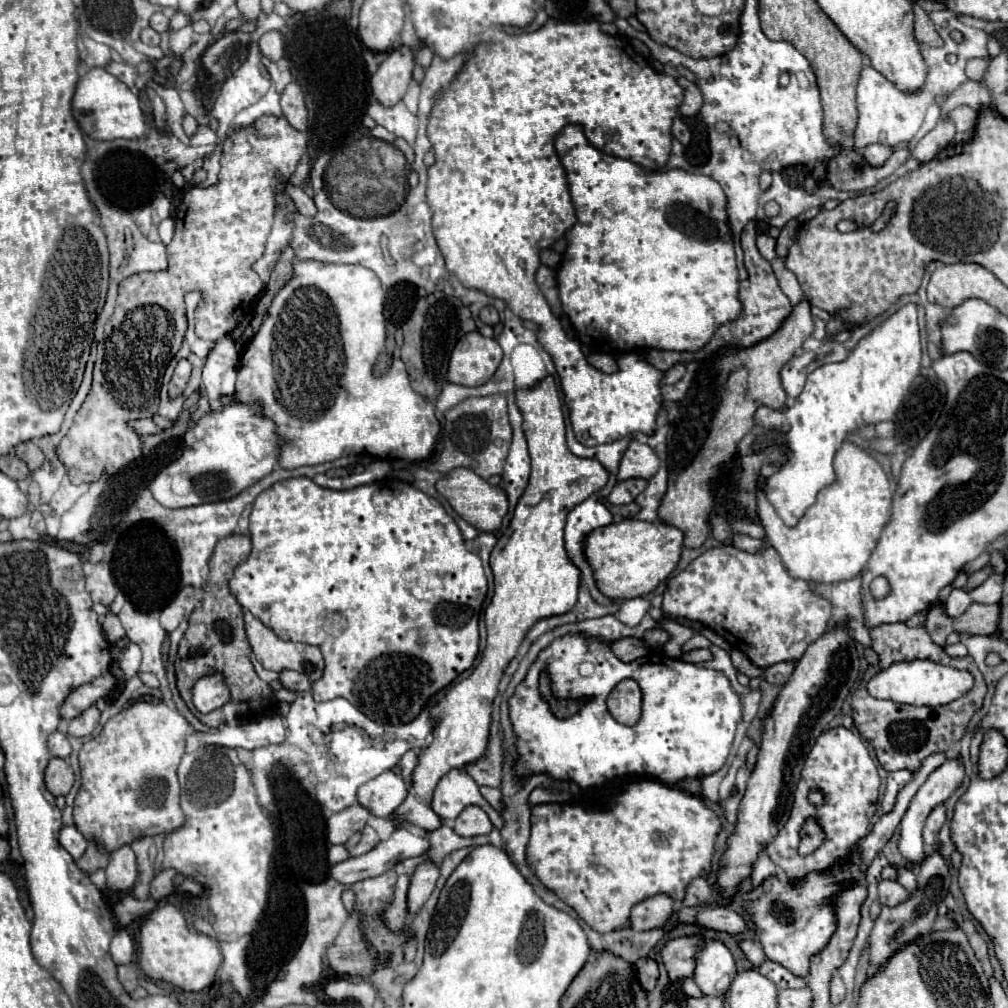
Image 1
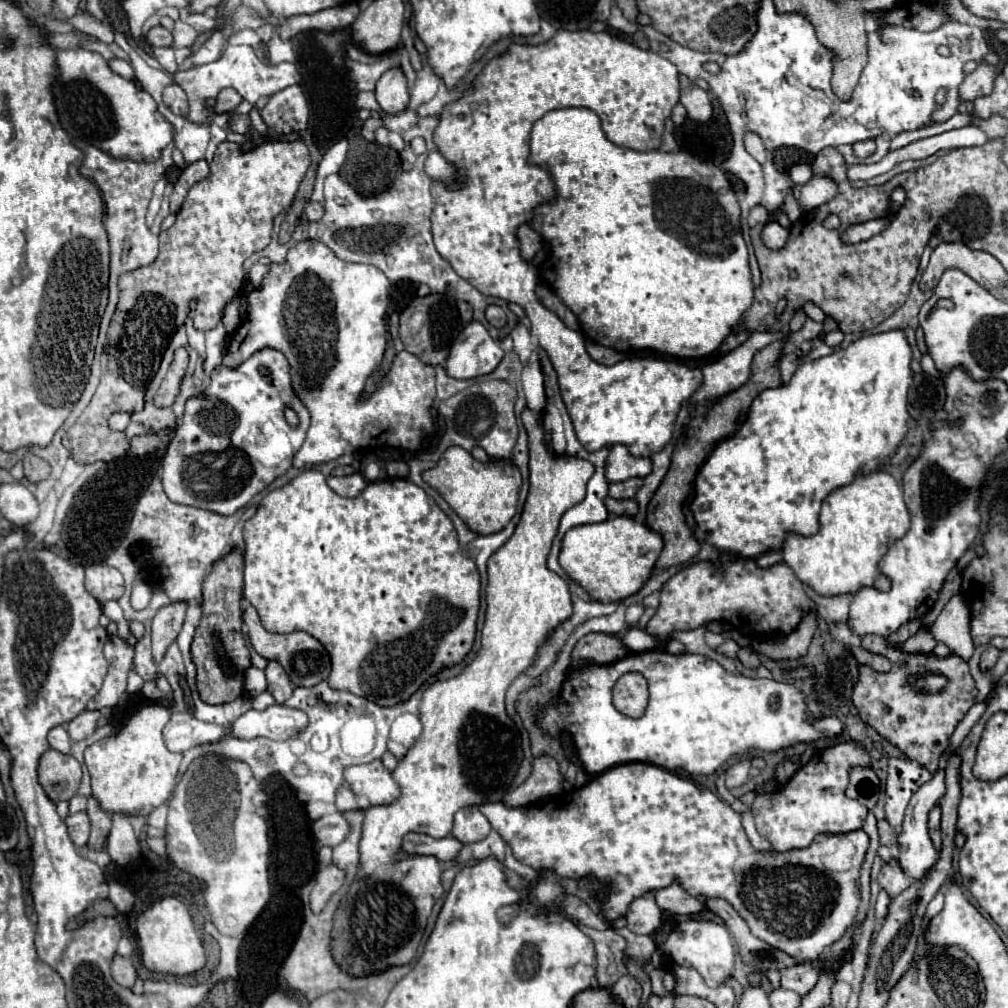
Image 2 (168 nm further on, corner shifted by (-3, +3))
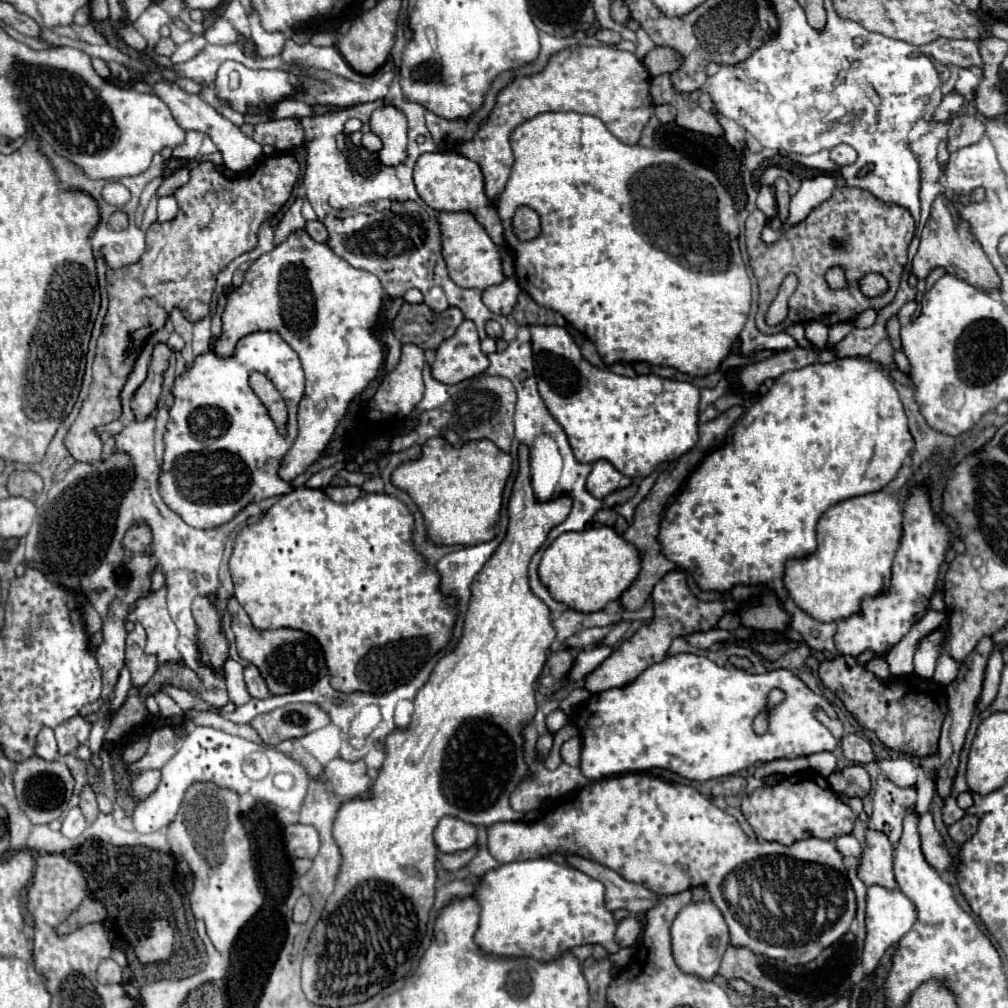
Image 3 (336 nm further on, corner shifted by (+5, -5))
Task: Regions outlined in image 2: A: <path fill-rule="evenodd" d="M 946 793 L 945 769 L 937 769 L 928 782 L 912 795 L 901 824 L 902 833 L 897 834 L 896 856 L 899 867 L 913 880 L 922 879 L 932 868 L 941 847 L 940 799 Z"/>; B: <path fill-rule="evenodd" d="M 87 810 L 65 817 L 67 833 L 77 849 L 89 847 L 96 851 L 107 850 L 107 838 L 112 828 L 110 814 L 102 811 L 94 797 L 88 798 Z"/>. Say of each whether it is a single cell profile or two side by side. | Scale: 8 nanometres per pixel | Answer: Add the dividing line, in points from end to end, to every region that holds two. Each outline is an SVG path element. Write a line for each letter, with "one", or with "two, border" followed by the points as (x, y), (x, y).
A: two, border (938, 804), (928, 813), (927, 820), (931, 843), (938, 850)
B: two, border (86, 812), (90, 824), (87, 845)

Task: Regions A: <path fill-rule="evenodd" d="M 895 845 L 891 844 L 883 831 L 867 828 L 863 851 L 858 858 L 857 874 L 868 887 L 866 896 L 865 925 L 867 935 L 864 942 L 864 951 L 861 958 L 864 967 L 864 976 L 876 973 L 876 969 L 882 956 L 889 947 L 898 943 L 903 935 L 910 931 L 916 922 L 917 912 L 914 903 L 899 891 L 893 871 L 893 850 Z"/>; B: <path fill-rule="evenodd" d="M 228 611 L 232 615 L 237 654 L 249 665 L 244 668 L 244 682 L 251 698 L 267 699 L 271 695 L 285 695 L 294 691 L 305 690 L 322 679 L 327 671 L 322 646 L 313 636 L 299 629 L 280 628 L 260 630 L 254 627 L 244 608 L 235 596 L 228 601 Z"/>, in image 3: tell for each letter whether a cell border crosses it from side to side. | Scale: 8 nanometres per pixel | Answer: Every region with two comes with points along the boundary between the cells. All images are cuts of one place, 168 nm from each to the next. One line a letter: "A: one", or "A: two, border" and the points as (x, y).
A: two, border (868, 887), (872, 884), (878, 884), (887, 888), (897, 888)
B: two, border (249, 664), (251, 663), (257, 668), (271, 694)

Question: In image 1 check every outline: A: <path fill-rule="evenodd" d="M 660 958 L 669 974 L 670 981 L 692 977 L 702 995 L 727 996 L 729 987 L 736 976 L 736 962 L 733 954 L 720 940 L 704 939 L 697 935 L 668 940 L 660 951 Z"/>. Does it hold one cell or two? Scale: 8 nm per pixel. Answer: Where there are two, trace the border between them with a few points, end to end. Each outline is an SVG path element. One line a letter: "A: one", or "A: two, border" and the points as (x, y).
A: two, border (704, 939), (694, 952), (692, 977)

